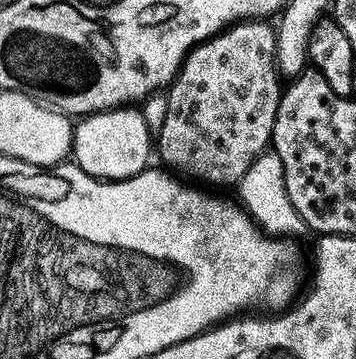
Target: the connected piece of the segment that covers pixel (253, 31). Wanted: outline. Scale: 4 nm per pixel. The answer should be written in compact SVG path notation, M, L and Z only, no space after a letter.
M268 20L238 22L190 51L180 75L167 91L169 112L158 132L158 158L169 166L165 166L169 171L197 183L205 182L200 184L208 188L236 188L253 164L269 153L285 91L285 87L280 86L282 75L276 61L277 33L277 27Z

